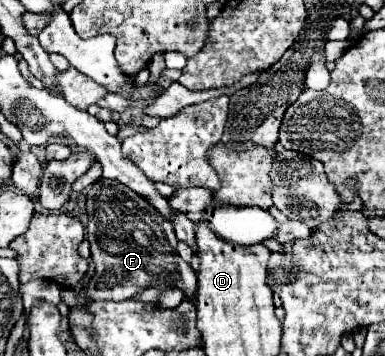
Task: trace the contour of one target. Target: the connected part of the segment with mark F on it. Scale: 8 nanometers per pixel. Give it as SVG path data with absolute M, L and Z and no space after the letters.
M101 178L97 180L87 194L87 240L91 244L91 260L95 262L95 276L91 278L89 286L87 286L87 294L85 300L95 302L95 300L129 300L135 298L137 294L141 294L145 288L153 286L159 290L171 290L171 288L179 288L183 294L193 294L197 288L197 280L195 280L195 272L193 268L177 254L177 236L173 230L173 224L169 220L165 220L155 208L151 208L151 204L139 196L137 192L133 192L131 188L127 188L125 184L117 182L117 180L107 180Z

